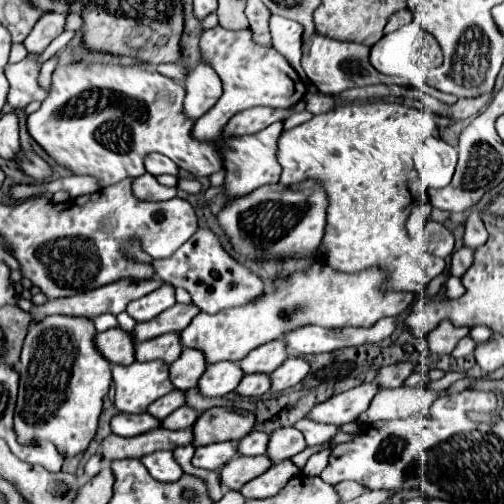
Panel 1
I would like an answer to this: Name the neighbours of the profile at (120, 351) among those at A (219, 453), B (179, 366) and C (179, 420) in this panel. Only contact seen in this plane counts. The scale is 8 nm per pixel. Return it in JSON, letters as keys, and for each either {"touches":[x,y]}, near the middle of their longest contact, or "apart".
{"A":"apart","B":"apart","C":"apart"}

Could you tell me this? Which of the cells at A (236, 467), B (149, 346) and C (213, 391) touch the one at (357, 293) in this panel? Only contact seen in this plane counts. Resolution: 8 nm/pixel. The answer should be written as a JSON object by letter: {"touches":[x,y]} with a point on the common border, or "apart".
{"A":"apart","B":{"touches":[179,340]},"C":{"touches":[222,361]}}

